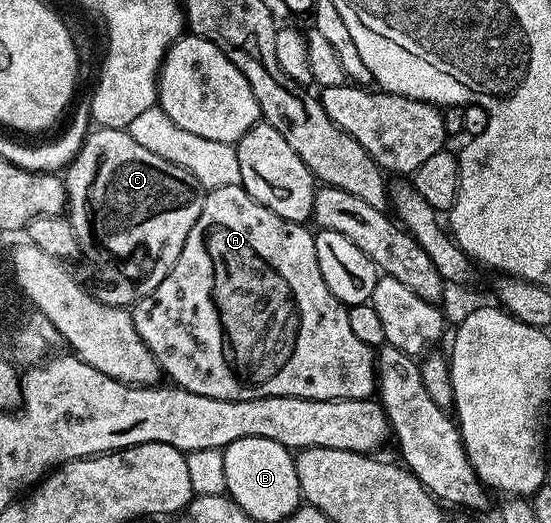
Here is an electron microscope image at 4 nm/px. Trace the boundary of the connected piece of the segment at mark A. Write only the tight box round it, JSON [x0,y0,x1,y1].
[131,184,377,400]

